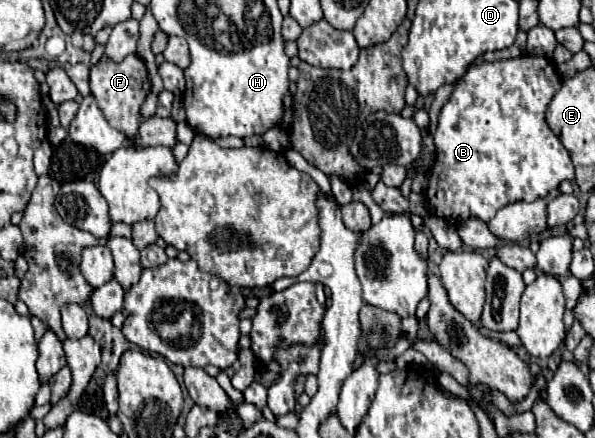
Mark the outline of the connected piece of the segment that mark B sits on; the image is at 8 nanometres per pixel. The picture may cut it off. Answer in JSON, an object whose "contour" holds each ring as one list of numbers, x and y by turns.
{"contour":[[523,55,517,59,471,63,469,69,457,79,455,91,443,105,439,115,439,127,435,133,437,163,429,177,429,189,425,191,431,213,445,221,457,221,477,217,489,221,501,207,517,201,535,201,547,197,561,181,573,181,573,163,559,137,545,123,545,109,553,95,561,87,561,77,555,71,553,61,545,57]]}

